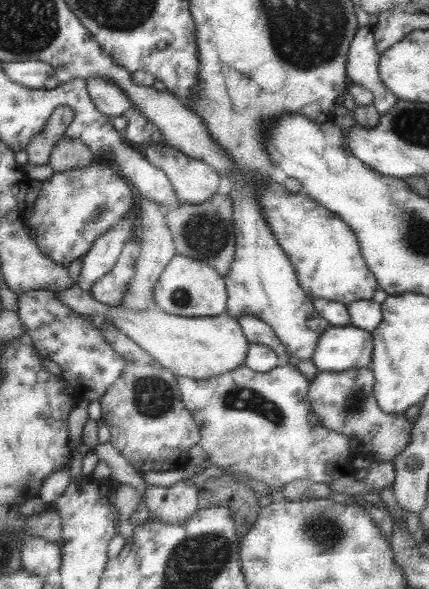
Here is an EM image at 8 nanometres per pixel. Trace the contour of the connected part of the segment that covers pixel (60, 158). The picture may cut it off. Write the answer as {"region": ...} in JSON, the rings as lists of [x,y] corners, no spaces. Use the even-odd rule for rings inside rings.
{"region":[[[60,138],[52,147],[47,164],[54,173],[86,168],[93,160],[92,153],[80,142],[71,138]]]}

